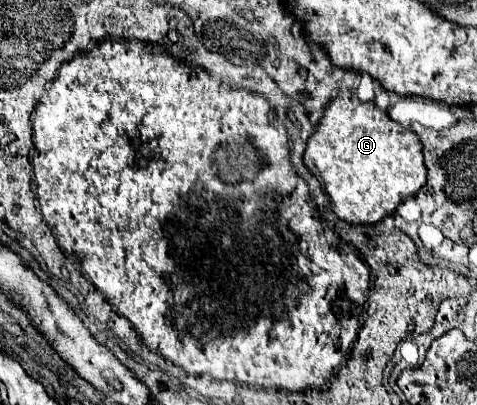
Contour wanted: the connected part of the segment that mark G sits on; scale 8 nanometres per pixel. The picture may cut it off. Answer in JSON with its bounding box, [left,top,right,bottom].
[305,88,427,224]

